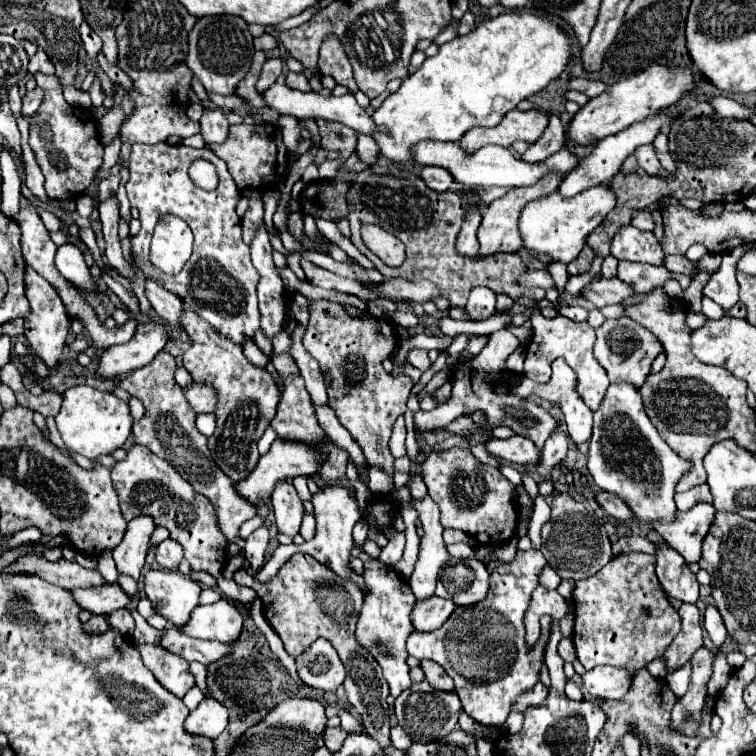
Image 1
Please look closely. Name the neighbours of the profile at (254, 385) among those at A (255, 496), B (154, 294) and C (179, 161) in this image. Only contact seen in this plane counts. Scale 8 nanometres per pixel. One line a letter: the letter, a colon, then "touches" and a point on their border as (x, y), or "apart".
A: touches (250, 471)
B: touches (180, 315)
C: touches (212, 325)

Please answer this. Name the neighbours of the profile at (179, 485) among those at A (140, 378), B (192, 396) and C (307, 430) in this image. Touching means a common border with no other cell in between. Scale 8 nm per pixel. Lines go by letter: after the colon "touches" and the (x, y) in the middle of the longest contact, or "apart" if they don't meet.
A: touches (190, 484)
B: apart
C: apart

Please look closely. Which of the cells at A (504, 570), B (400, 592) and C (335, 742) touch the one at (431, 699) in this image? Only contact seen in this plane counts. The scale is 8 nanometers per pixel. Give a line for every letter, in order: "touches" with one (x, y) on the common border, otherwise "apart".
A: touches (458, 697)
B: touches (404, 689)
C: apart

